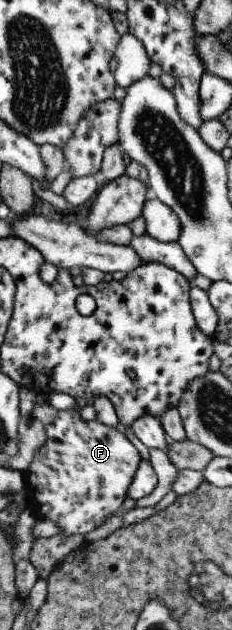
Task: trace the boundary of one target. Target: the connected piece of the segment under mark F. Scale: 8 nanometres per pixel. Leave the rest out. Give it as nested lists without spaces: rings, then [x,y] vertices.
[[[44,402],[34,404],[33,418],[42,421],[46,428],[44,444],[34,452],[34,456],[27,470],[21,470],[24,477],[24,492],[28,497],[26,508],[34,509],[38,520],[48,519],[62,527],[60,534],[86,534],[100,526],[110,518],[114,512],[122,507],[128,498],[128,487],[136,474],[141,462],[140,454],[134,444],[116,428],[91,421],[85,422],[80,417],[80,409],[57,410]]]

